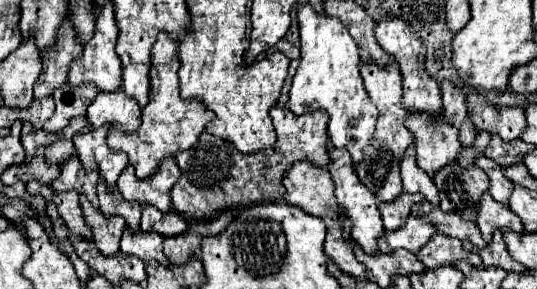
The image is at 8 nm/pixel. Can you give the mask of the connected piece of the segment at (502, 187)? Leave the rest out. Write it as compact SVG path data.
M478 155L476 165L478 165L480 169L484 169L484 171L488 173L488 177L490 177L490 191L488 191L488 193L490 193L498 203L508 205L508 197L512 195L514 185L512 185L512 181L508 181L508 179L504 177L502 167L496 165L492 159L488 159L488 157L484 157L484 155Z

